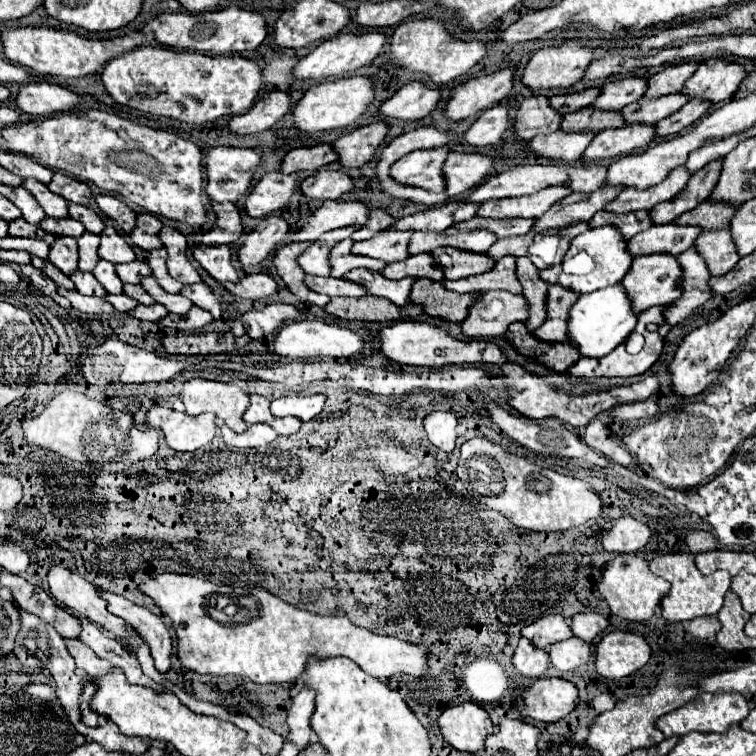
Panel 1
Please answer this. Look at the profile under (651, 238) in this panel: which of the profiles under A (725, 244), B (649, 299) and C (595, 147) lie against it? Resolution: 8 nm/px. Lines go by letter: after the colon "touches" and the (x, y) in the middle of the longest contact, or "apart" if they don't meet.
A: touches (697, 237)
B: touches (657, 252)
C: apart

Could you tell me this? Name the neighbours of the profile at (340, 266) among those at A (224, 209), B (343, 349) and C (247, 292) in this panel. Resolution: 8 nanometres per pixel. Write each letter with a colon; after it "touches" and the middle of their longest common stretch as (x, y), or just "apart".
A: apart
B: apart
C: apart

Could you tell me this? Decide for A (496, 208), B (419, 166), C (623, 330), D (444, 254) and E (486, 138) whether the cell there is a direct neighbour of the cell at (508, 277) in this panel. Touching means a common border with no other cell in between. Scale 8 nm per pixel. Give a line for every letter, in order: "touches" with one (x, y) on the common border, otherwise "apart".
A: apart
B: apart
C: apart
D: touches (472, 275)
E: apart

